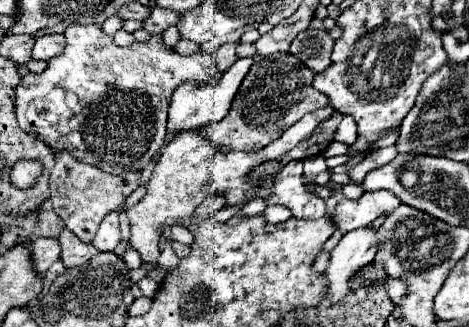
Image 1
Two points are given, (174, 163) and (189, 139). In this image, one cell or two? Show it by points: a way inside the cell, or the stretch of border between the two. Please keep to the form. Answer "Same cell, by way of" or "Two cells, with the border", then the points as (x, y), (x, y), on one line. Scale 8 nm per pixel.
Same cell, by way of (180, 150)

